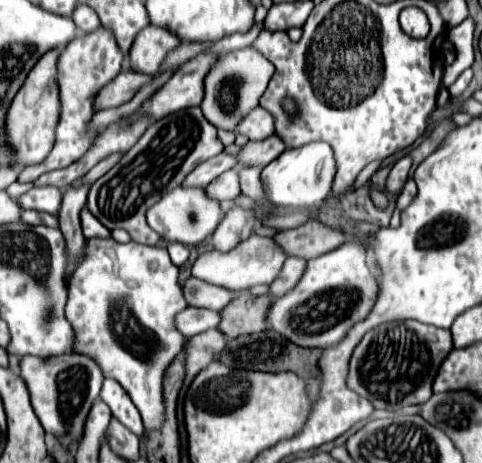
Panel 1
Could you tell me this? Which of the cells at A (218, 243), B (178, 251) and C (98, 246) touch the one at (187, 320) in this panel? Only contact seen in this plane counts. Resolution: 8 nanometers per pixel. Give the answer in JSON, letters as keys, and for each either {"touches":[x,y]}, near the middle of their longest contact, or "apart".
{"A":"apart","B":"apart","C":{"touches":[177,324]}}

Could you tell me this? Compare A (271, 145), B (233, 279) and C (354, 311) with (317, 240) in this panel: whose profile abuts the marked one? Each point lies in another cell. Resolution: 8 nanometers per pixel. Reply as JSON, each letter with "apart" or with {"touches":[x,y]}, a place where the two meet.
{"A":"apart","B":{"touches":[281,246]},"C":{"touches":[329,250]}}

